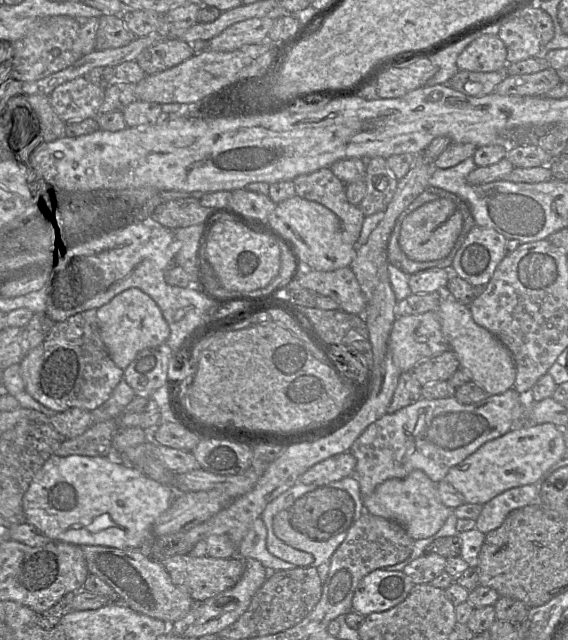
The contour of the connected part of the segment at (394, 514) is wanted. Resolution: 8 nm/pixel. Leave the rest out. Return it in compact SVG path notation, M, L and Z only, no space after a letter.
M415 470L402 479L392 478L384 481L367 499L364 499L364 506L370 514L403 526L414 540L426 539L435 535L453 510L441 502L437 483L421 470Z

